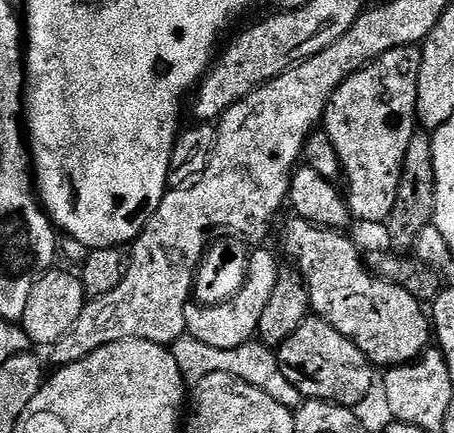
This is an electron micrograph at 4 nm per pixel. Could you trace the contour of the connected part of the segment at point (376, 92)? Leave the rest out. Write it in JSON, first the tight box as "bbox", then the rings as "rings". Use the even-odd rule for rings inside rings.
{"bbox":[322,45,422,222],"rings":[[[419,45],[397,47],[376,61],[357,71],[333,95],[323,112],[322,132],[329,135],[333,147],[339,156],[339,168],[342,176],[347,177],[345,196],[351,208],[351,216],[358,221],[386,222],[393,211],[393,203],[397,203],[397,187],[401,183],[401,171],[405,163],[405,155],[409,151],[409,139],[417,132],[415,112],[417,111],[417,75],[421,75],[422,48]]]}

